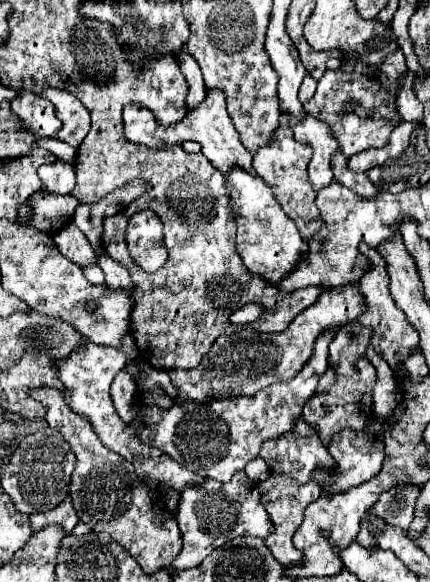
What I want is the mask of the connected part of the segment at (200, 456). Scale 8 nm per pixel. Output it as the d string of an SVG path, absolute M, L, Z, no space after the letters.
M334 330L324 332L316 344L314 354L296 378L284 384L268 386L256 396L236 396L232 400L210 400L210 402L176 402L170 410L142 408L132 420L142 442L160 448L170 454L176 462L192 472L218 482L228 482L238 470L244 470L250 460L260 452L260 446L268 438L278 438L284 432L294 430L296 420L302 416L304 404L314 396L318 376L328 366L328 344L334 338Z

